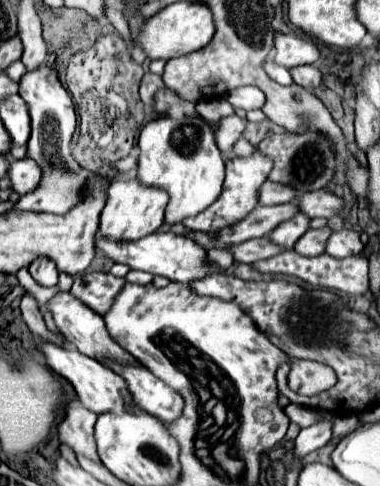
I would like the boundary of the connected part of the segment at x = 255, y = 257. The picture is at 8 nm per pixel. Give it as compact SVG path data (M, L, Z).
M258 237L258 239L248 239L244 243L232 245L230 253L234 257L234 261L238 263L256 263L260 259L268 259L276 253L280 253L282 249L276 249L276 245L272 245L266 237Z

